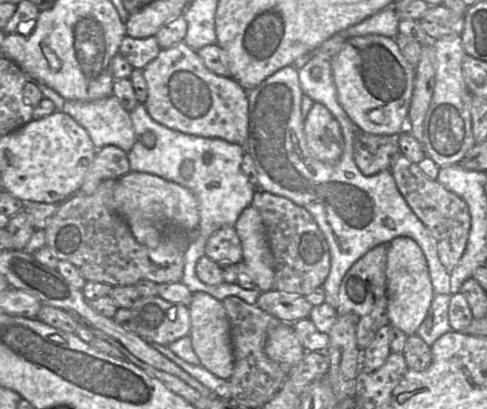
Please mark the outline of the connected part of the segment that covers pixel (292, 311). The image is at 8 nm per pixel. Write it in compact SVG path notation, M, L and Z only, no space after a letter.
M274 289L261 292L255 305L269 315L287 323L308 318L313 308L302 295L287 294Z

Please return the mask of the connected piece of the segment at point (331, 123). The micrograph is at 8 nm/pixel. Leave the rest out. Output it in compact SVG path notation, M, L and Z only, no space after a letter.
M314 102L303 123L306 144L317 160L337 162L344 149L340 125L332 113L321 103Z

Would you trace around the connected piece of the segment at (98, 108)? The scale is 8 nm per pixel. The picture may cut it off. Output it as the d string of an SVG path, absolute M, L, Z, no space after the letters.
M114 95L89 102L65 100L61 111L70 115L87 131L97 150L114 145L128 153L136 141L130 114Z

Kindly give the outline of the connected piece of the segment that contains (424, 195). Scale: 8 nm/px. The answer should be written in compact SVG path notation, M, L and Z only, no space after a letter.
M401 152L392 157L389 170L411 210L434 237L440 262L450 274L465 251L471 228L471 217L466 202L436 180L428 178L417 164Z

